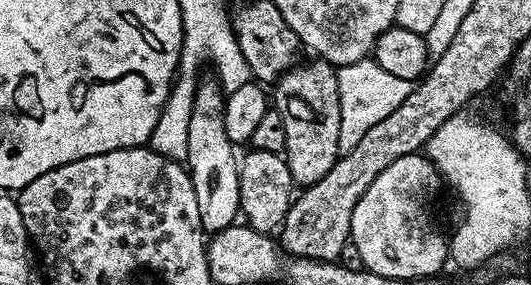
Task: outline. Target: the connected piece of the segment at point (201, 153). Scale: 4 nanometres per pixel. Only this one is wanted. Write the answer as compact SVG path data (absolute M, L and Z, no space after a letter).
M215 78L213 79L208 79L205 83L203 80L196 88L194 109L190 113L190 133L186 137L188 146L186 166L189 175L192 176L194 197L198 197L198 213L202 217L204 230L208 233L233 226L240 215L238 151L226 133L224 120L226 91L219 87L221 84Z

